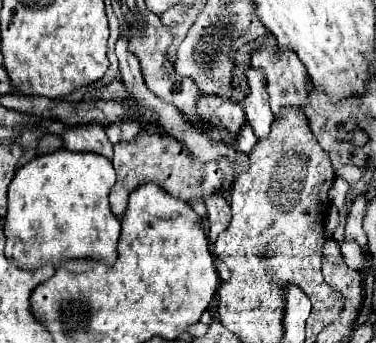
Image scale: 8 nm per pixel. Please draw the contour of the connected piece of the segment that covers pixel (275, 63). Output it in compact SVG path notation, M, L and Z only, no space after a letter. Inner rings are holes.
M281 46L277 50L257 48L251 52L251 66L263 68L265 72L273 114L279 114L283 106L303 106L307 98L307 70L297 54Z

